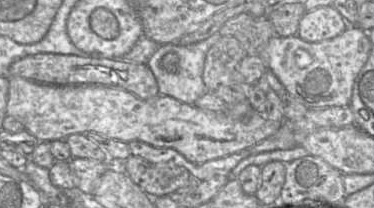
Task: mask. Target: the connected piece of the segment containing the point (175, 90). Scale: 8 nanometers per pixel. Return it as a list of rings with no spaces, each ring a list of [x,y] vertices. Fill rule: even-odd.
[[[217,32],[203,41],[190,45],[181,45],[179,43],[159,45],[159,47],[146,63],[157,80],[159,93],[161,95],[171,96],[183,103],[190,105],[194,104],[197,99],[203,96],[206,92],[206,87],[202,79],[205,57],[209,48],[221,37],[222,36],[220,36],[219,32]],[[169,52],[175,53],[179,57],[179,67],[177,73],[168,73],[160,66],[160,60],[166,54],[170,54]]]

